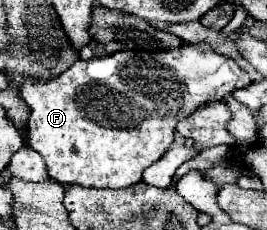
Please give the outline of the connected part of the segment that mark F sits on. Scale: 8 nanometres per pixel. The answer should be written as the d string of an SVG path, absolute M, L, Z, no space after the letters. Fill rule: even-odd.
M200 42L200 44L182 44L178 48L170 48L168 52L162 50L162 52L152 52L143 49L136 50L124 50L124 52L116 52L116 54L108 54L108 56L102 56L102 58L90 58L90 60L78 60L74 66L70 66L66 72L62 72L58 78L54 80L24 80L22 82L22 88L20 88L20 96L28 102L32 114L30 114L30 120L28 120L28 146L32 150L36 150L46 166L48 166L48 172L50 172L50 178L54 178L56 182L60 184L80 184L80 186L90 186L90 188L126 188L126 186L132 186L136 182L142 180L142 172L152 166L156 160L160 160L164 156L164 152L172 146L174 142L174 128L180 120L188 118L192 112L196 112L198 108L210 104L210 102L220 102L224 100L228 94L232 94L234 90L238 88L246 88L250 84L250 76L234 62L230 60L228 56L222 56L218 52L214 52L208 44Z

